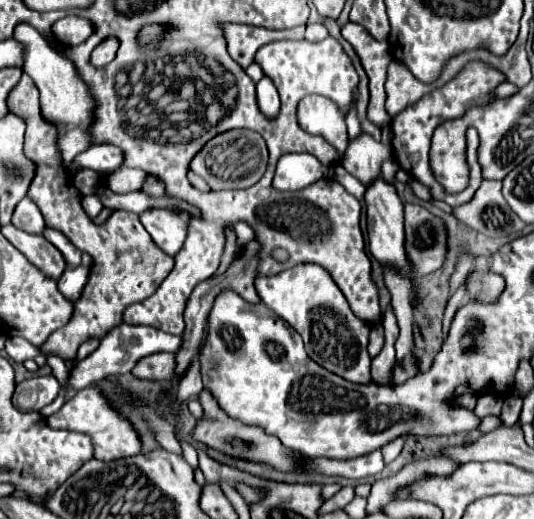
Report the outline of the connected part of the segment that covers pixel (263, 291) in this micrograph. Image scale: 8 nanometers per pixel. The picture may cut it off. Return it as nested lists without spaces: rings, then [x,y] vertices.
[[[299,264],[293,266],[289,270],[283,270],[279,274],[271,274],[271,276],[259,276],[255,280],[255,288],[261,296],[261,302],[265,302],[275,314],[279,314],[285,322],[289,322],[303,338],[307,354],[325,370],[331,370],[333,374],[355,382],[355,384],[369,384],[371,376],[369,376],[369,354],[367,354],[367,338],[371,327],[367,322],[359,320],[351,310],[349,304],[343,296],[343,292],[339,290],[339,286],[333,282],[333,278],[327,274],[327,270],[323,270],[319,264]]]

